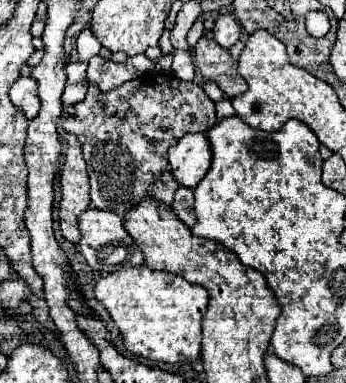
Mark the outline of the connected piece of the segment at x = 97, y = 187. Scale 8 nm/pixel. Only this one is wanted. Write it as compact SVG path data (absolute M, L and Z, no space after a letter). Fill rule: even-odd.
M147 72L105 94L89 84L83 102L63 120L63 128L75 134L87 162L91 204L111 210L121 218L147 194L149 186L167 170L167 150L185 134L205 132L217 124L215 104L197 82L185 82L171 72ZM99 100L105 108L99 108Z

